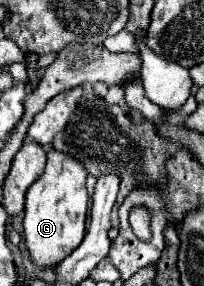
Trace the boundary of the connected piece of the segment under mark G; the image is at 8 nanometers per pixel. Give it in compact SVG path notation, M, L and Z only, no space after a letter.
M55 148L47 150L47 164L43 174L31 184L25 196L25 244L37 266L59 264L69 256L85 236L85 220L89 208L89 192L85 186L87 170L85 164L59 152Z

